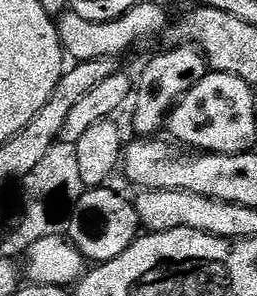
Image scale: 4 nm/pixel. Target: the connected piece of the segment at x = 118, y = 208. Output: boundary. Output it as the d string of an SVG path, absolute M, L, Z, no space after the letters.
M111 187L87 189L80 203L76 203L64 225L65 236L86 256L87 262L101 263L116 259L116 255L124 255L128 247L138 240L140 226L134 210L134 202L128 196L121 197Z

